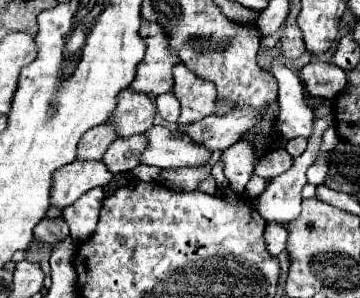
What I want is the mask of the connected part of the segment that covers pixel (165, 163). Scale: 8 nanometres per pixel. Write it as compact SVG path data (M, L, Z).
M151 127L143 133L147 149L143 149L141 163L155 165L159 169L179 169L179 167L197 167L207 161L209 151L187 137L179 137L177 131L165 127Z

